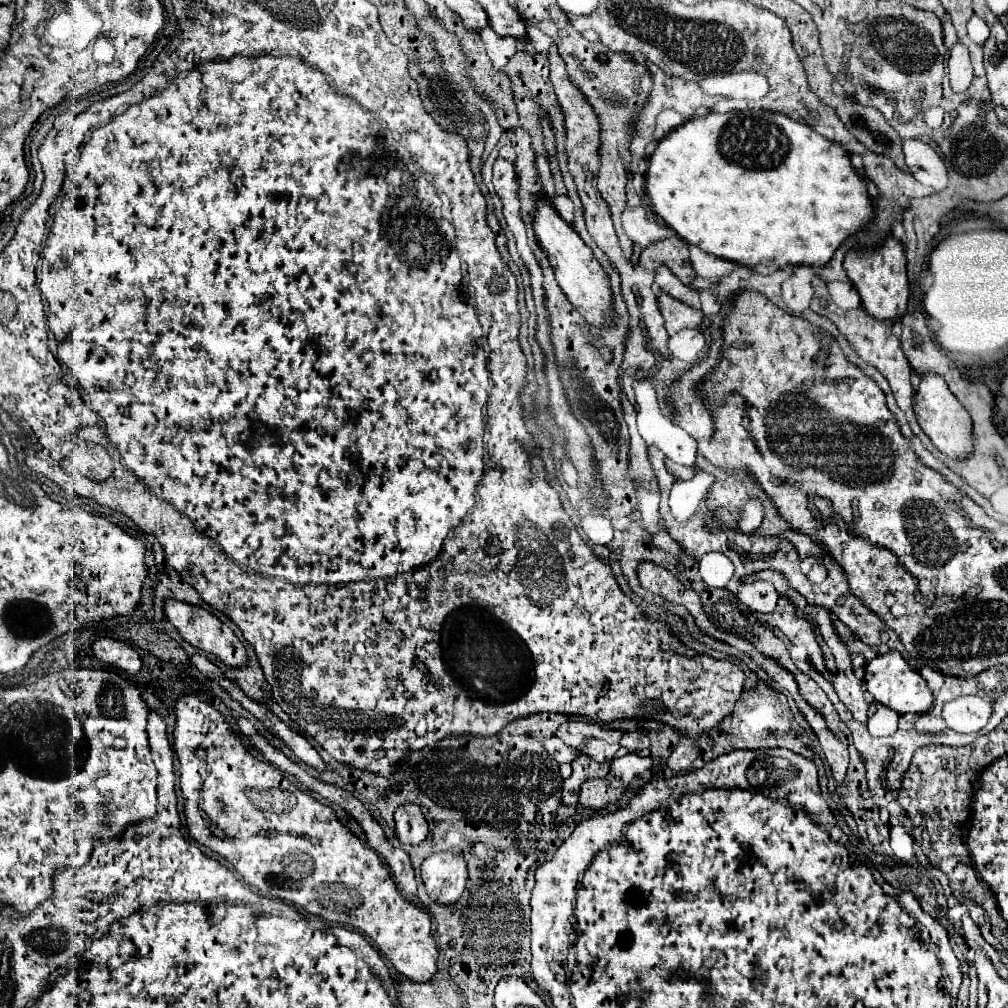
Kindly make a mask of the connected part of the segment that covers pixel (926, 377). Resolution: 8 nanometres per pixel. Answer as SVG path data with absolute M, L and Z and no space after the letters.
M938 373L920 375L920 385L914 395L914 413L922 431L930 437L930 441L948 457L962 459L972 451L972 419L968 411L958 403L954 393L950 393L946 381L938 377Z

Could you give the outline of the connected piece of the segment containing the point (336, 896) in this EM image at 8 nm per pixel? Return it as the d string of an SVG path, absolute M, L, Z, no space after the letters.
M194 695L178 699L174 751L194 751L196 759L200 759L202 787L198 807L222 829L222 833L202 833L196 835L196 839L228 859L242 875L244 883L256 887L256 891L268 899L278 897L286 903L302 907L310 915L358 929L362 935L372 939L374 947L388 957L400 975L414 983L424 983L436 973L438 949L430 935L430 915L398 893L388 869L380 863L374 849L368 849L352 833L348 833L328 805L300 791L298 785L282 775L282 771L250 753L224 715Z

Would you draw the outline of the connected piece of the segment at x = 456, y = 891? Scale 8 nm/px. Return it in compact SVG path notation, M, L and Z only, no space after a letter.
M444 851L430 855L422 867L420 877L426 893L440 905L454 905L466 887L466 863L460 855Z

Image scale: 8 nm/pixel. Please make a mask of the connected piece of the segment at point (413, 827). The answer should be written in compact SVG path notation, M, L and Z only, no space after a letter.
M406 803L396 809L394 813L396 821L396 839L402 845L420 845L426 841L428 835L428 823L422 817L422 811L414 803Z

